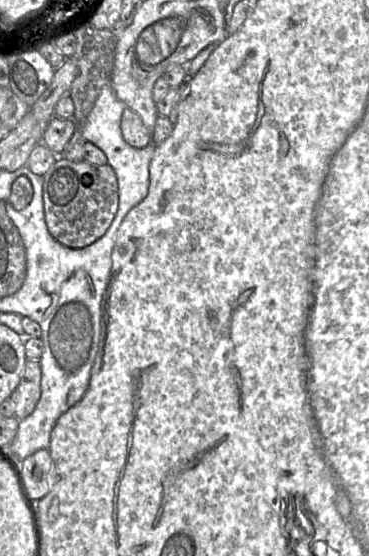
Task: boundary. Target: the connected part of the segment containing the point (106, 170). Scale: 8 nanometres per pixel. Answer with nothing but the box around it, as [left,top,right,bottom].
[43,157,119,249]

